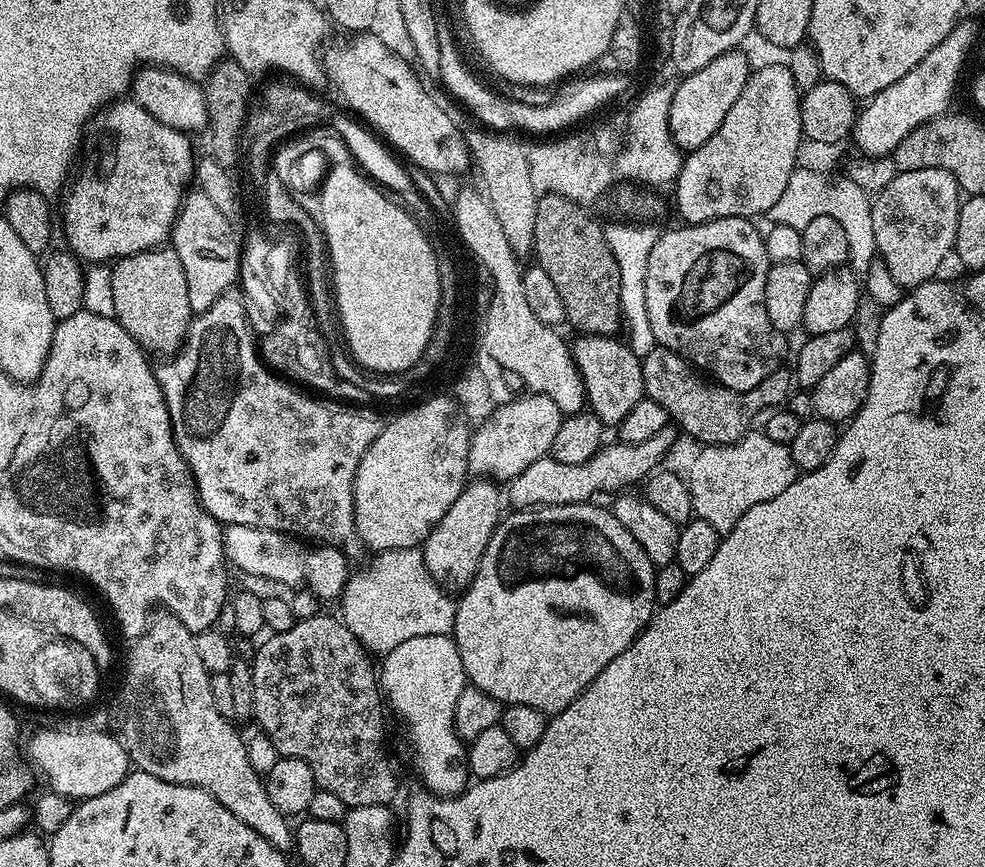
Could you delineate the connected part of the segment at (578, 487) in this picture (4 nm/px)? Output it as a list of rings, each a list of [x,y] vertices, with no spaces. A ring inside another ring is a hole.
[[[669,426],[658,430],[654,438],[649,438],[647,442],[637,444],[622,444],[619,442],[605,443],[600,451],[595,452],[586,462],[578,466],[570,466],[566,462],[558,462],[551,454],[538,458],[538,462],[533,462],[522,470],[513,480],[507,481],[506,500],[512,503],[511,507],[516,510],[525,508],[545,508],[546,506],[566,506],[567,504],[589,503],[599,492],[612,492],[620,494],[631,484],[639,485],[647,481],[652,475],[656,464],[672,448],[678,432],[675,427]]]

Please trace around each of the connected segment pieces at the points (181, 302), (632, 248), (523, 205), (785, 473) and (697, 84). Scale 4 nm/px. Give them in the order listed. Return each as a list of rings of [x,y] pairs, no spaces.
[[[161,246],[159,248],[151,248],[145,252],[138,254],[130,254],[122,256],[119,260],[111,265],[112,270],[112,289],[114,290],[114,310],[116,311],[115,319],[119,320],[122,327],[128,331],[145,353],[153,354],[152,352],[168,352],[164,354],[175,354],[180,351],[180,345],[183,344],[188,328],[192,325],[193,312],[190,310],[190,297],[186,295],[186,273],[182,270],[182,261],[178,259],[178,254],[170,246]]]
[[[620,222],[624,224],[608,224],[605,227],[607,244],[614,254],[619,270],[619,300],[621,317],[623,318],[626,342],[637,356],[643,358],[656,347],[650,320],[646,315],[646,265],[649,262],[650,250],[659,236],[659,231],[653,225],[638,222]]]
[[[484,130],[488,132],[468,132],[466,139],[471,163],[480,171],[482,191],[488,205],[494,210],[494,218],[506,233],[506,242],[510,242],[510,250],[518,258],[533,251],[534,242],[534,214],[538,194],[528,181],[527,164],[524,164],[523,153],[516,146],[516,138],[511,135],[499,136],[496,130]]]
[[[752,430],[732,444],[709,444],[688,464],[686,479],[695,519],[710,522],[721,534],[729,530],[758,502],[770,502],[795,482],[798,469],[789,445],[770,442],[763,431]]]
[[[733,50],[714,58],[714,62],[702,66],[702,70],[687,73],[681,79],[684,81],[676,84],[674,98],[670,102],[670,134],[679,148],[685,153],[692,152],[698,146],[702,146],[702,142],[706,142],[706,138],[710,138],[710,134],[714,134],[718,130],[718,126],[722,126],[722,118],[726,118],[730,106],[734,106],[738,94],[742,94],[742,86],[746,86],[749,75],[747,54],[744,53],[744,50]]]

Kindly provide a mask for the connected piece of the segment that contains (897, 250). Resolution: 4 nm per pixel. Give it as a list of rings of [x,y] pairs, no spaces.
[[[906,170],[898,172],[888,186],[875,193],[872,200],[874,242],[878,258],[889,270],[894,282],[904,290],[911,290],[933,279],[947,256],[953,255],[958,234],[958,214],[962,203],[960,183],[950,170]]]

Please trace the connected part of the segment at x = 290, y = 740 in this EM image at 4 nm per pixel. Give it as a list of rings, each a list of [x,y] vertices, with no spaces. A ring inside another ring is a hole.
[[[319,614],[305,620],[297,620],[294,626],[290,626],[290,630],[271,633],[267,637],[269,640],[257,650],[256,657],[251,657],[252,681],[254,682],[254,698],[252,699],[254,720],[260,723],[259,731],[268,736],[270,742],[274,742],[280,756],[293,756],[306,762],[306,766],[310,766],[310,770],[314,774],[317,788],[330,790],[330,794],[342,798],[345,809],[358,806],[378,806],[379,804],[391,805],[392,799],[396,796],[396,776],[392,773],[392,764],[388,761],[387,754],[384,753],[384,712],[386,713],[386,708],[382,703],[378,672],[374,664],[372,668],[371,662],[368,661],[370,656],[364,645],[358,642],[358,638],[354,638],[354,634],[344,624],[343,619],[333,616]]]

